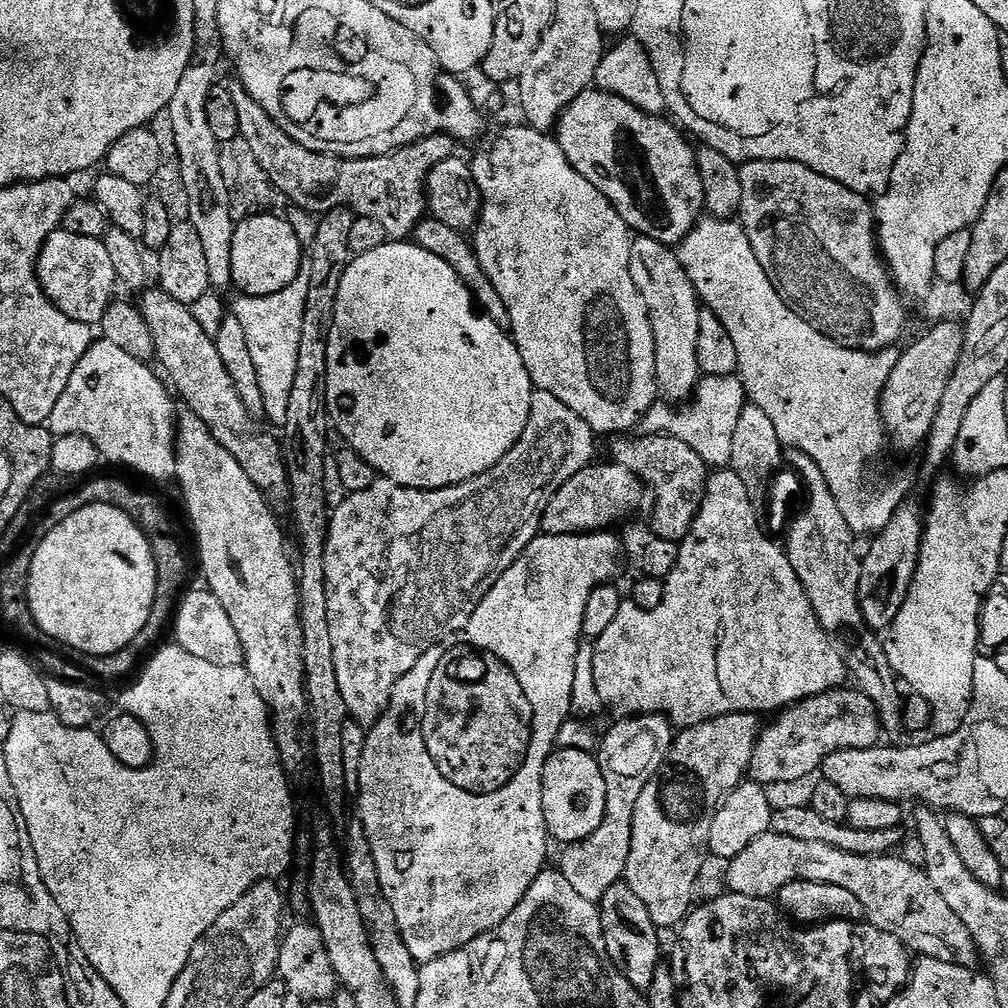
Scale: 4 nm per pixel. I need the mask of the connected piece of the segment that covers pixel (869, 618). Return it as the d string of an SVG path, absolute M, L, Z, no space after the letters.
M905 502L886 522L881 532L875 533L868 553L863 553L860 562L860 581L858 582L858 598L864 622L877 634L884 634L900 616L900 608L910 594L910 586L914 582L914 574L920 561L920 547L924 541L925 513L916 504Z

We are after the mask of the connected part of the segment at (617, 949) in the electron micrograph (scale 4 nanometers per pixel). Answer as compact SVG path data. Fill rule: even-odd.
M623 882L610 886L610 890L606 890L606 894L600 899L598 907L606 938L606 950L614 966L634 987L646 990L654 982L654 974L662 964L661 933L656 923L650 918L645 904L638 899L638 894L634 894L634 890L630 890L630 886Z

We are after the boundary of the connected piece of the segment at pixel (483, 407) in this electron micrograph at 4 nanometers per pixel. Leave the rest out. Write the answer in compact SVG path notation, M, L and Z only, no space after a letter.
M389 242L378 246L378 250L366 250L366 254L353 256L346 274L342 274L342 286L338 286L334 326L330 330L330 346L326 350L328 419L331 427L340 431L343 443L374 466L377 477L403 488L438 490L478 478L478 474L486 474L486 470L494 467L522 438L522 430L526 430L526 422L530 418L533 391L526 362L522 362L522 354L511 335L498 322L484 315L459 274L442 262L438 254L430 254L430 250L422 250L414 242Z

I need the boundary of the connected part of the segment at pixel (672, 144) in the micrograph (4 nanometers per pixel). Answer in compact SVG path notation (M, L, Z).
M593 86L566 106L554 129L554 138L560 143L562 154L566 154L570 166L574 166L590 186L597 188L616 207L633 233L678 246L705 215L704 187L696 161L696 148L688 145L687 138L683 136L685 133L671 119L664 118L660 114L644 112L626 102L626 98L602 92Z

